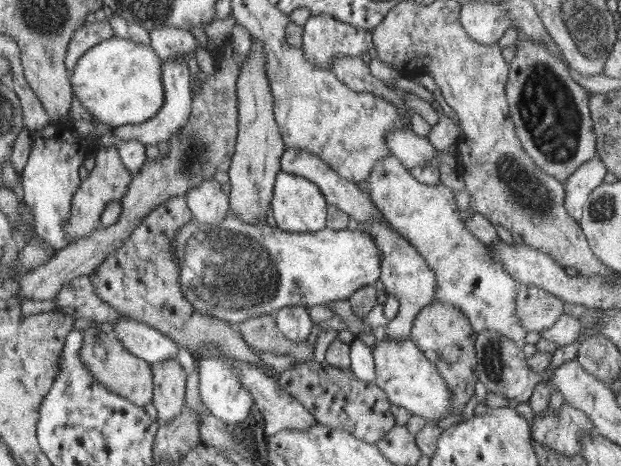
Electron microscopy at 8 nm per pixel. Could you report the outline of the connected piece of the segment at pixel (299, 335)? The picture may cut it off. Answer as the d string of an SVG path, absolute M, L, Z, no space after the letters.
M294 305L281 308L274 312L277 327L285 336L295 343L305 342L312 330L312 319L308 315L307 307Z

